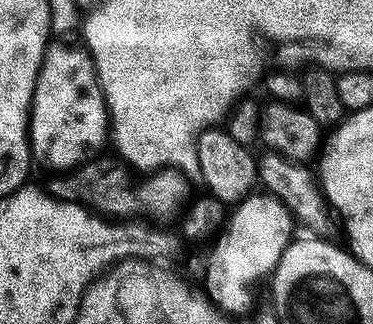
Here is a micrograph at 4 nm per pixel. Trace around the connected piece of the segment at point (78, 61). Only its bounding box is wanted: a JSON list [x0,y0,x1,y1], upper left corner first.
[29,45,111,173]

